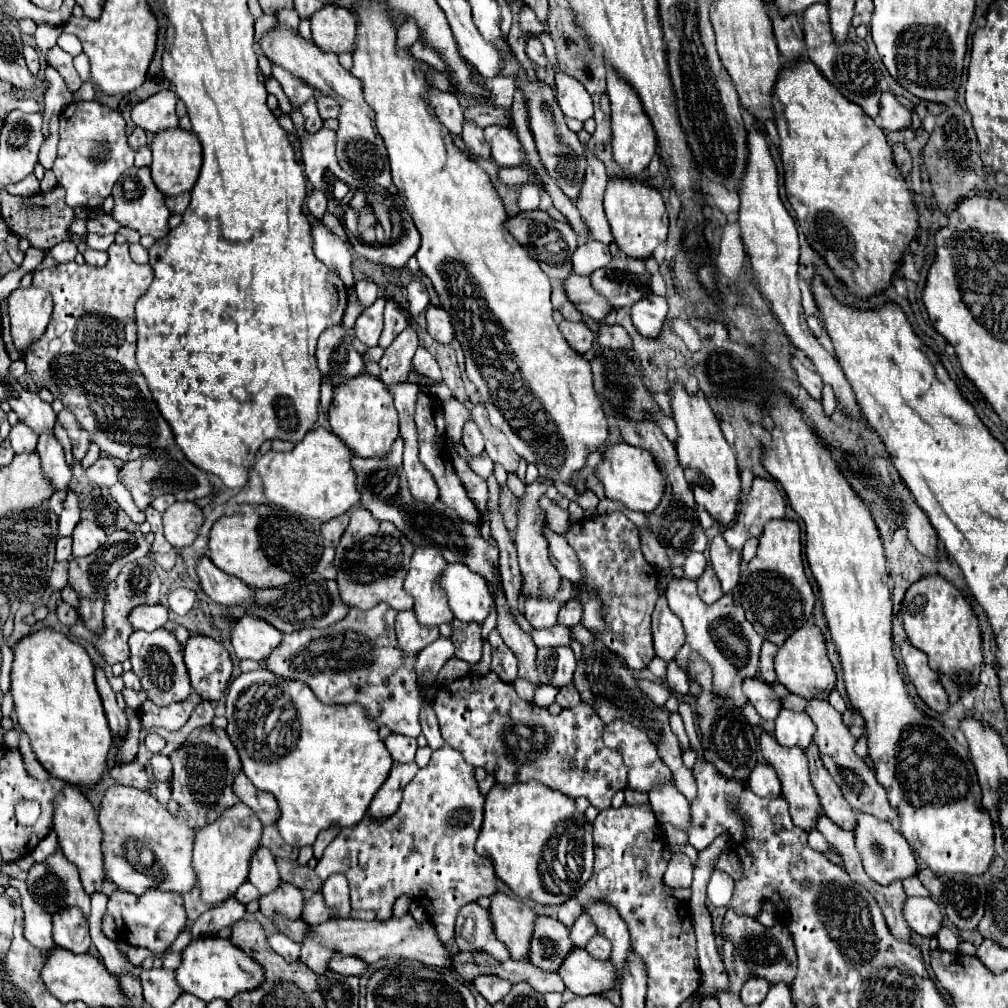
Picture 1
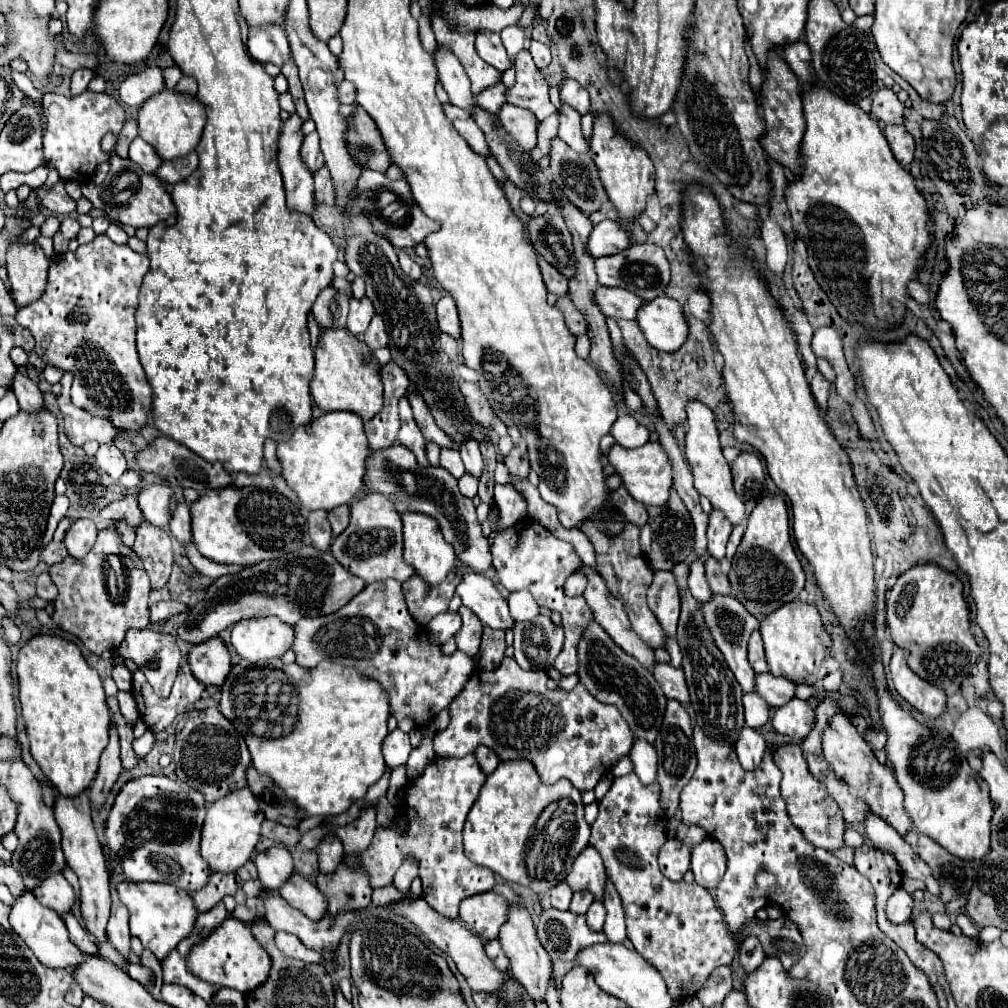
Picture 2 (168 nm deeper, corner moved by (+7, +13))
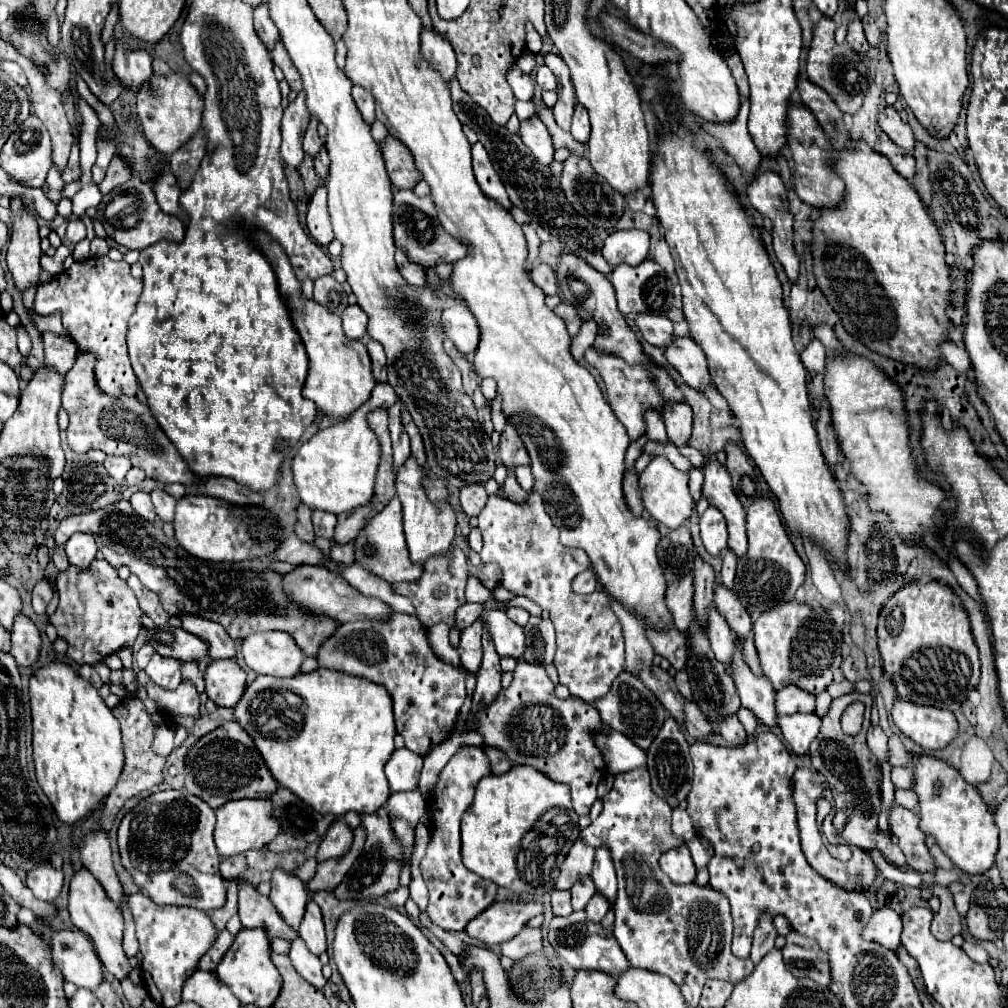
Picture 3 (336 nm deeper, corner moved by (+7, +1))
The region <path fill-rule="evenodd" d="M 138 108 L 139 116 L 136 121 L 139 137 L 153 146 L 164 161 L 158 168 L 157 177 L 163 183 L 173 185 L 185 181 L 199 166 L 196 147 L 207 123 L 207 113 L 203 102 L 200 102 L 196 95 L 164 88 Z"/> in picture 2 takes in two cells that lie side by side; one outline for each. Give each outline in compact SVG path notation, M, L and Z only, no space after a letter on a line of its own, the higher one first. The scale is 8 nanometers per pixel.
M164 88L138 108L139 116L136 121L139 137L153 146L157 153L160 153L163 161L178 158L196 149L207 123L204 104L196 95Z
M196 149L190 151L189 154L182 155L161 163L158 168L157 177L163 183L177 185L181 181L189 178L194 170L199 166L199 156Z

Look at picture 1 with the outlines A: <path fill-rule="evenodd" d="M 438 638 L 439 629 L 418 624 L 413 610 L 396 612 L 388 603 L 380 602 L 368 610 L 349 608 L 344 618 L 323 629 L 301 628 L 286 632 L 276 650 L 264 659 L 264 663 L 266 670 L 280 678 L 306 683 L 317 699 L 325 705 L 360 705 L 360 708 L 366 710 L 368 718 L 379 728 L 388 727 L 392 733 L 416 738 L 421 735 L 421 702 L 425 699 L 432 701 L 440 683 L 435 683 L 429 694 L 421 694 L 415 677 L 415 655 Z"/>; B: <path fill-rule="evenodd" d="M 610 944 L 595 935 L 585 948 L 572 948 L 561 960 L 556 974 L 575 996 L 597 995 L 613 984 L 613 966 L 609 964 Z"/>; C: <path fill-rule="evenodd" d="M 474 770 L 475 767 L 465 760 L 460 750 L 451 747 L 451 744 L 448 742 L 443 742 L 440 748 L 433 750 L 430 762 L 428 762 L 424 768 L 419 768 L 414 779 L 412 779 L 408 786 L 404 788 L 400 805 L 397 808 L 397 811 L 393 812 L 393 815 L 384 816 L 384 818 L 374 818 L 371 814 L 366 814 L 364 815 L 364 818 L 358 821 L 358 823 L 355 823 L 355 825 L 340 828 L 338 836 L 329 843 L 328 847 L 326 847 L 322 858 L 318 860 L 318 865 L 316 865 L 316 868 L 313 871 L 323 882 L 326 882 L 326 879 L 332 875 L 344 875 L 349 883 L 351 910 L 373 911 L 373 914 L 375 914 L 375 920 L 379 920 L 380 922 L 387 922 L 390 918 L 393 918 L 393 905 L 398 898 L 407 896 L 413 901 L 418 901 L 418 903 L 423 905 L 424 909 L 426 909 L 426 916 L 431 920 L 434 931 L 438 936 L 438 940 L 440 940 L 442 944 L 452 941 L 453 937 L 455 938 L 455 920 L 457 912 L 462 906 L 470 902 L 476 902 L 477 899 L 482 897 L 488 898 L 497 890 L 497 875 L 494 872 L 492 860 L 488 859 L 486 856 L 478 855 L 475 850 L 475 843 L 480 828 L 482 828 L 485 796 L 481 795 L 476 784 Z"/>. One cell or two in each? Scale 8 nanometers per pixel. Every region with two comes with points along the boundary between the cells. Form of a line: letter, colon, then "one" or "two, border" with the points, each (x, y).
A: two, border (397, 612), (394, 619), (394, 631), (400, 654), (402, 656), (414, 656)
B: two, border (585, 947), (585, 950), (594, 958), (608, 960)
C: one

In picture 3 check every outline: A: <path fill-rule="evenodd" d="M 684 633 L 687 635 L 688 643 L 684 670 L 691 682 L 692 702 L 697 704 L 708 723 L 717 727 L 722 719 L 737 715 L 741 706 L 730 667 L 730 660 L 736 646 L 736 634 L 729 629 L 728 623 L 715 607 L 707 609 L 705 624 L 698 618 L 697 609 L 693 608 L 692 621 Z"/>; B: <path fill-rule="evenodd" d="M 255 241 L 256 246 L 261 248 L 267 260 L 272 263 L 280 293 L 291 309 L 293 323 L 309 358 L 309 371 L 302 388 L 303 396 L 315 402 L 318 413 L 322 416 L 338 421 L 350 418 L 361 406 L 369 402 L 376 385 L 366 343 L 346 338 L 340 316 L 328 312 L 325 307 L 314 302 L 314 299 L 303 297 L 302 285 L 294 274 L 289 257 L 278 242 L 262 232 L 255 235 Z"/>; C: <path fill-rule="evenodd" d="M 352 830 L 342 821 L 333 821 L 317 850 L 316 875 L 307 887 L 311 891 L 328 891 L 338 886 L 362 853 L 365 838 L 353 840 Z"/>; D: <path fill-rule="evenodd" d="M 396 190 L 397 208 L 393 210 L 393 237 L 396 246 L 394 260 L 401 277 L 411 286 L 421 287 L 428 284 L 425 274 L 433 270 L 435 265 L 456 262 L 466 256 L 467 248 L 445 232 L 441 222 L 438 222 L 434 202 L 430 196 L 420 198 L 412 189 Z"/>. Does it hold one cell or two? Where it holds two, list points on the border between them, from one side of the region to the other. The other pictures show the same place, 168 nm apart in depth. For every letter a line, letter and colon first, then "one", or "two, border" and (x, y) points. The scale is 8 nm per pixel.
A: two, border (705, 624), (710, 648), (715, 657), (730, 672)
B: one
C: two, border (353, 840), (350, 848), (342, 855), (318, 863)
D: two, border (396, 249), (400, 248), (410, 261), (415, 261), (428, 270)

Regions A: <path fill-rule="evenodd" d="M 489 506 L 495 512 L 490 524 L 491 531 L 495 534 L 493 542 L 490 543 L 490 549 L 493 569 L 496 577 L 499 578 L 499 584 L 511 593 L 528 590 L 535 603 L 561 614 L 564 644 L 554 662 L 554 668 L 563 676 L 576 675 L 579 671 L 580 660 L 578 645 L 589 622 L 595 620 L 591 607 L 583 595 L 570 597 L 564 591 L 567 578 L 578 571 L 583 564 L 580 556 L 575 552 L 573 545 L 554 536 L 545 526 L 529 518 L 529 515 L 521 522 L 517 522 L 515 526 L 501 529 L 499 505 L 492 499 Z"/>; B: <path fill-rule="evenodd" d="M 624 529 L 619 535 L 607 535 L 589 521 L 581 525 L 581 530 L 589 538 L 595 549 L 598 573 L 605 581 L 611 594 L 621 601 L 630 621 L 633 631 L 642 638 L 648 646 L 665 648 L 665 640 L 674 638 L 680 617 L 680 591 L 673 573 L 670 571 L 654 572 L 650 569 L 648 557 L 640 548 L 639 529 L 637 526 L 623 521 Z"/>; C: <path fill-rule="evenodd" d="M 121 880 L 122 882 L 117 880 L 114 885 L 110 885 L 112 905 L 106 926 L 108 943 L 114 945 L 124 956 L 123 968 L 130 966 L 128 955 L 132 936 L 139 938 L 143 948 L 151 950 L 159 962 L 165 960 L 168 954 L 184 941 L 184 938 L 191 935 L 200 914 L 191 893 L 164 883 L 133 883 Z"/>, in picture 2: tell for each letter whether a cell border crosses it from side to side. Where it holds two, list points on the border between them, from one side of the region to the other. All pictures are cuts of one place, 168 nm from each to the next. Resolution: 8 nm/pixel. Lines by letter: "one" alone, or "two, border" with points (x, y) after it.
A: one
B: two, border (655, 572), (646, 590), (646, 604), (668, 637)
C: two, border (115, 884), (118, 898), (127, 908), (128, 928), (131, 936)

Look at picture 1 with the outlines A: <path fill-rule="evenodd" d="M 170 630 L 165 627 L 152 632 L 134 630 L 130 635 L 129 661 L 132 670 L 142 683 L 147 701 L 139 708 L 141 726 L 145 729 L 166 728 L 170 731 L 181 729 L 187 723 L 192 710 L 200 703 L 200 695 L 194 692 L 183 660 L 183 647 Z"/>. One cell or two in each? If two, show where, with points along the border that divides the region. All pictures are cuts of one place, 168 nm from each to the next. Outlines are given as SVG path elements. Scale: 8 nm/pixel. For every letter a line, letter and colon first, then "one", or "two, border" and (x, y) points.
A: two, border (193, 691), (185, 700), (172, 702), (167, 705), (159, 705), (149, 698), (147, 699)

